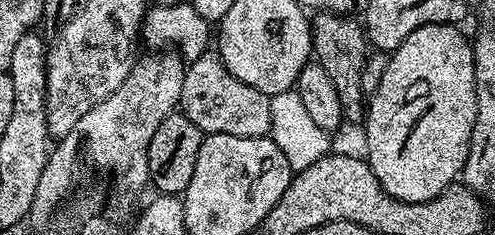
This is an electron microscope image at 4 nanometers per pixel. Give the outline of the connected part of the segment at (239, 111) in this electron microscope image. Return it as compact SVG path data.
M216 54L199 56L185 67L178 108L209 136L234 134L254 138L269 135L272 131L270 97L262 94L262 90L254 90L254 86L246 86L246 82L238 82Z

